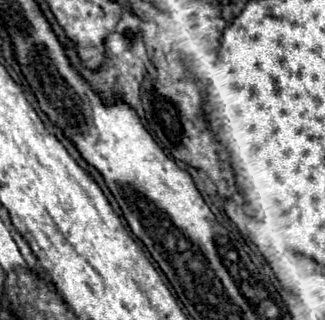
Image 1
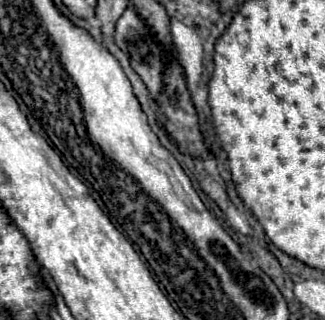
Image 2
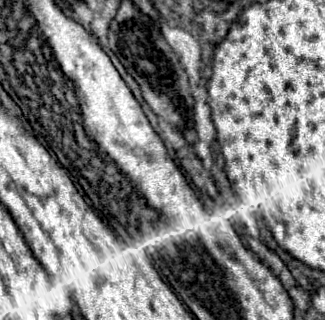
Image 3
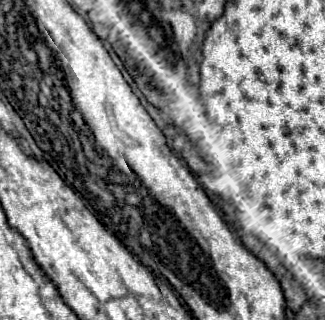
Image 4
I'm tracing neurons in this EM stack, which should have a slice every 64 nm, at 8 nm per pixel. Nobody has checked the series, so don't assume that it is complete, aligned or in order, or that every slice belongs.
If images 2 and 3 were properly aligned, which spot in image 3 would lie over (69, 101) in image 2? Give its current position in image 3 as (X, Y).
(68, 103)

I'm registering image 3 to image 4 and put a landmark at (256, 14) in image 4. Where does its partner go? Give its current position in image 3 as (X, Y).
(259, 32)

